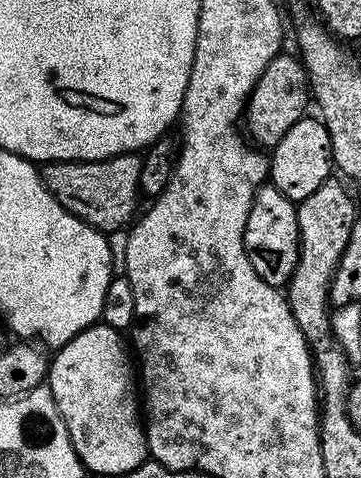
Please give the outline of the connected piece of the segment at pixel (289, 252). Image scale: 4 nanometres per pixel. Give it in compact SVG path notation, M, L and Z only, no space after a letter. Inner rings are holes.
M270 183L261 185L254 195L250 215L246 219L244 246L246 259L250 259L254 271L266 279L266 283L277 287L287 286L292 272L296 269L296 261L300 257L300 232L298 231L297 202L286 199L278 187Z

